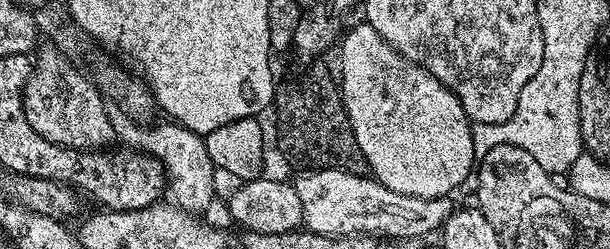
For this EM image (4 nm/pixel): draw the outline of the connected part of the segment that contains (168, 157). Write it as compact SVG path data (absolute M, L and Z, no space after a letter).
M109 110L108 116L116 134L122 140L125 139L129 148L143 151L145 155L153 155L162 166L166 176L166 187L174 200L175 206L183 211L189 211L192 215L203 216L204 210L217 198L214 189L214 173L210 153L206 153L204 136L194 133L183 127L181 123L163 121L153 127L135 127L128 123L129 116L123 110Z

